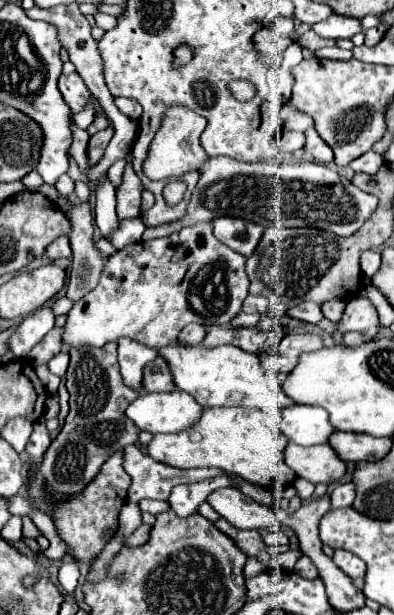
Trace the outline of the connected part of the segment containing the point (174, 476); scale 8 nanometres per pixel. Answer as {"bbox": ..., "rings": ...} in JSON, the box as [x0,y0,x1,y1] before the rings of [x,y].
{"bbox":[122,446,222,502],"rings":[[[128,446],[122,452],[124,452],[124,470],[132,478],[132,484],[128,490],[128,500],[132,502],[138,502],[144,498],[168,500],[170,490],[178,484],[198,482],[208,476],[222,474],[218,468],[196,468],[196,470],[172,468],[152,460],[148,454],[142,454],[136,446]]]}

